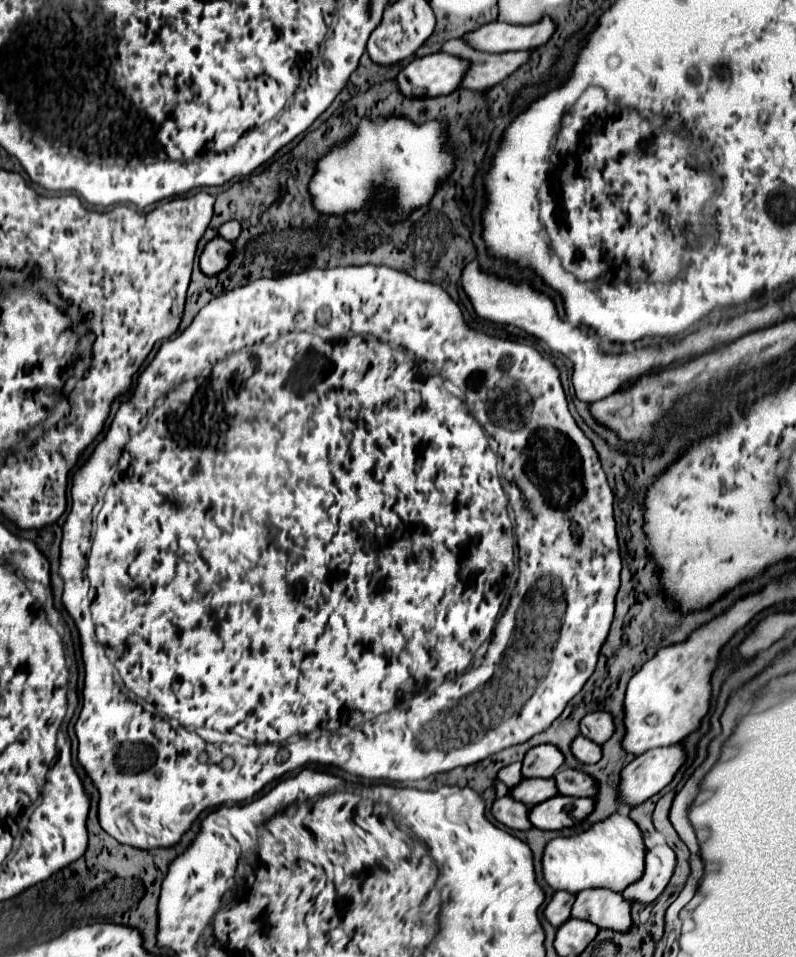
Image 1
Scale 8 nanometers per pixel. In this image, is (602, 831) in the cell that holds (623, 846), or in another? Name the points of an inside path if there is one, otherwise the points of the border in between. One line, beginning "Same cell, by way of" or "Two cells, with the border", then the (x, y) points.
Same cell, by way of (610, 845)

